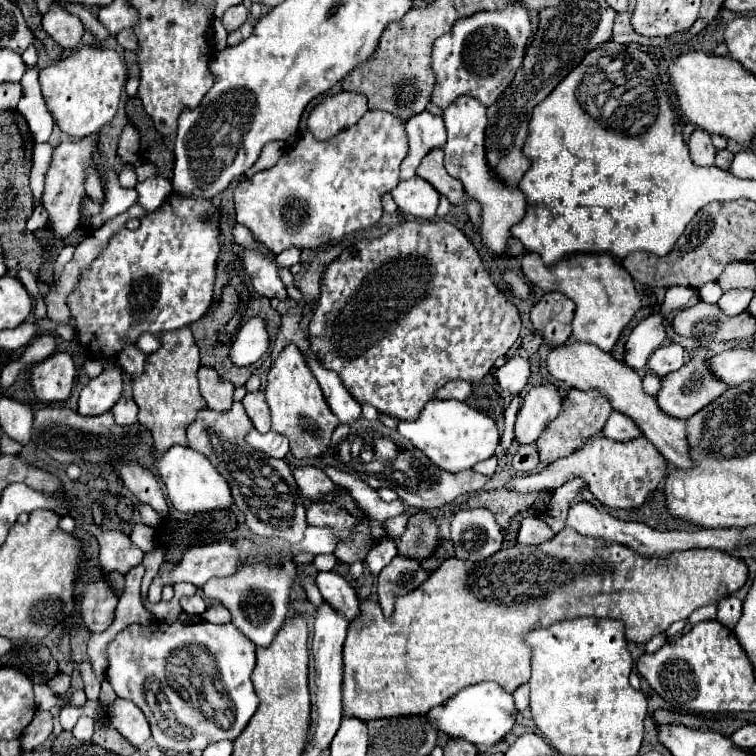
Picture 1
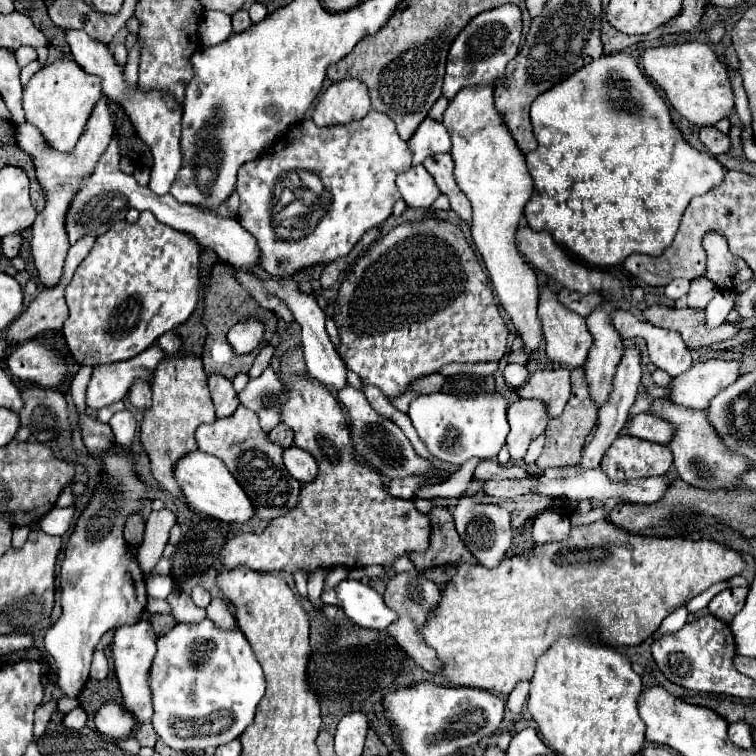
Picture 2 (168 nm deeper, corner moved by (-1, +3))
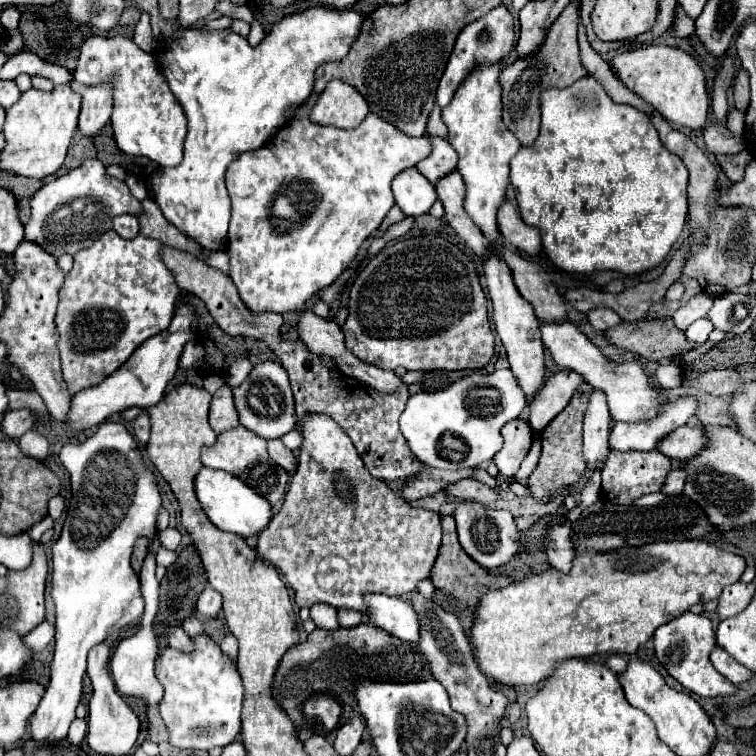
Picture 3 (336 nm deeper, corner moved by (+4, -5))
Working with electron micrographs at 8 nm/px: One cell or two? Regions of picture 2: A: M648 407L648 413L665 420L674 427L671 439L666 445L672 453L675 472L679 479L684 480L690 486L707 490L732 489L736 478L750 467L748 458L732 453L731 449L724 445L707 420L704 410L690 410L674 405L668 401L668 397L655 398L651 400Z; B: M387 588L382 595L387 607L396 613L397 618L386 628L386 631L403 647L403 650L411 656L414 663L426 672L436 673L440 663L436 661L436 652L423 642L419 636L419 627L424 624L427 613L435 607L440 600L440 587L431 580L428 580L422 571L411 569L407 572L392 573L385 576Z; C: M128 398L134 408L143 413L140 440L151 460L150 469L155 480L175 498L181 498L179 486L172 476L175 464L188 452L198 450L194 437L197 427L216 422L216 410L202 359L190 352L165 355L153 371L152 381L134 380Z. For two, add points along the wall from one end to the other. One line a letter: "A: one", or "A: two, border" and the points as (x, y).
A: one
B: one
C: two, border (150, 381), (151, 403), (142, 411)

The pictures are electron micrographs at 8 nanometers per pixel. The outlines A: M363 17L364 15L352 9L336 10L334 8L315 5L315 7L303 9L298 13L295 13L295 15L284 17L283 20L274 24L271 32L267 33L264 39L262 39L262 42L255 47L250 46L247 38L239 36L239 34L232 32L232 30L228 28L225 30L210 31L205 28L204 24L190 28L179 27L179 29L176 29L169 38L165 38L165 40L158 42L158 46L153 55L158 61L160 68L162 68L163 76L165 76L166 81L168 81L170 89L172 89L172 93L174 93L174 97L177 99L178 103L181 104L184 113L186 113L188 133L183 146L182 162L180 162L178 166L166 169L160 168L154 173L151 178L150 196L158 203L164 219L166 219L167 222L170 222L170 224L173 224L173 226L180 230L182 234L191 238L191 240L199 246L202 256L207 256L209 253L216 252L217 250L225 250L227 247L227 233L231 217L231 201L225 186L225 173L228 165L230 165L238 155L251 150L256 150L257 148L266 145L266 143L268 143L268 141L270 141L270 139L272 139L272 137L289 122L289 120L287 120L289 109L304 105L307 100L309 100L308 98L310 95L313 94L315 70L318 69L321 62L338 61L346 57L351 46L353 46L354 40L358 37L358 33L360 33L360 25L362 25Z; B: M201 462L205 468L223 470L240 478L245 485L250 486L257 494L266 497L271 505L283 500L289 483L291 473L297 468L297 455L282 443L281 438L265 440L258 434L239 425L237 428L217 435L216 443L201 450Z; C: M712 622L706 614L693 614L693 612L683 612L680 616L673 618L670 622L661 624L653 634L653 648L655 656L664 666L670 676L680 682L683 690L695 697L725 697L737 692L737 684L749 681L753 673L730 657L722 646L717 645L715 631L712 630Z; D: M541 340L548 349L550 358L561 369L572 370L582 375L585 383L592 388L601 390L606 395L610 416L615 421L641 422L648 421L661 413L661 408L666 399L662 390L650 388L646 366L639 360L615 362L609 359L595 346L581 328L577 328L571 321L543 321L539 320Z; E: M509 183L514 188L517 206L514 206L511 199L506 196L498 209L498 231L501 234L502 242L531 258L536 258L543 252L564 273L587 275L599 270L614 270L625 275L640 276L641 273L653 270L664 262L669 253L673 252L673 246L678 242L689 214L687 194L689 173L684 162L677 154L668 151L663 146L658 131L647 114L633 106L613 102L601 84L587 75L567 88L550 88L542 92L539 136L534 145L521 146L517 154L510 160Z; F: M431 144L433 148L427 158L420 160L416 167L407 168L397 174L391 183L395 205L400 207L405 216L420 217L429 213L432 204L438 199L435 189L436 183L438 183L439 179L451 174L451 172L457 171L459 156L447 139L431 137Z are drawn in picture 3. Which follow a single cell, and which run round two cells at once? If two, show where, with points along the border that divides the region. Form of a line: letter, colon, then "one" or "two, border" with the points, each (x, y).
A: one
B: two, border (267, 441), (267, 453), (290, 473)
C: two, border (716, 644), (709, 652), (709, 660), (719, 673), (736, 685)
D: one
E: two, border (517, 206), (519, 216), (539, 232), (542, 251)
F: two, border (414, 167), (424, 177), (434, 187)

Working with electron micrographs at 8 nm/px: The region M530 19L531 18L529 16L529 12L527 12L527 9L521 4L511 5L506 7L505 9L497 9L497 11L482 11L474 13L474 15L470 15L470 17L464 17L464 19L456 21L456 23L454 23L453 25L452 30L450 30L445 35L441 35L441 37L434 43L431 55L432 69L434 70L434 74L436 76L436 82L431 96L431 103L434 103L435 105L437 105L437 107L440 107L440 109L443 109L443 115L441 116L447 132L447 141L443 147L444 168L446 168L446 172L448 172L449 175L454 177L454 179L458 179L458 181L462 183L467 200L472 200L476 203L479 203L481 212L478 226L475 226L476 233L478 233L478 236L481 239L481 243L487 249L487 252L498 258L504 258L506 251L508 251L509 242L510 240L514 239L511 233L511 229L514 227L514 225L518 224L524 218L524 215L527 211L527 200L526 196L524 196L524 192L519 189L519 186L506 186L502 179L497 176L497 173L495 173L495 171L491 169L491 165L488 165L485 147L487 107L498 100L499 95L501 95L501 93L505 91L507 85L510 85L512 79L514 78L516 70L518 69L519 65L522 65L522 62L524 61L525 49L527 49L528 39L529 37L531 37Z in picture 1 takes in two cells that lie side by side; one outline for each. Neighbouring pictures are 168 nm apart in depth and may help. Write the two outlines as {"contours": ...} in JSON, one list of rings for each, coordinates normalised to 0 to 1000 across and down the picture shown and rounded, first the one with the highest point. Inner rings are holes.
{"contours":[[[[689,5],[657,15],[638,15],[603,28],[599,38],[577,53],[570,85],[577,108],[570,136],[590,146],[607,127],[622,126],[646,142],[675,112],[702,49],[700,16]]],[[[622,126],[607,127],[590,146],[586,146],[586,163],[591,175],[591,187],[586,194],[587,222],[594,231],[606,237],[614,247],[618,265],[634,269],[636,276],[632,299],[628,299],[630,308],[636,316],[638,324],[644,333],[655,340],[667,341],[669,332],[673,329],[673,320],[679,317],[676,303],[685,296],[696,283],[697,265],[693,254],[684,247],[669,246],[668,242],[657,233],[657,229],[646,218],[642,194],[642,173],[644,167],[644,142],[635,136],[628,128]]]]}

